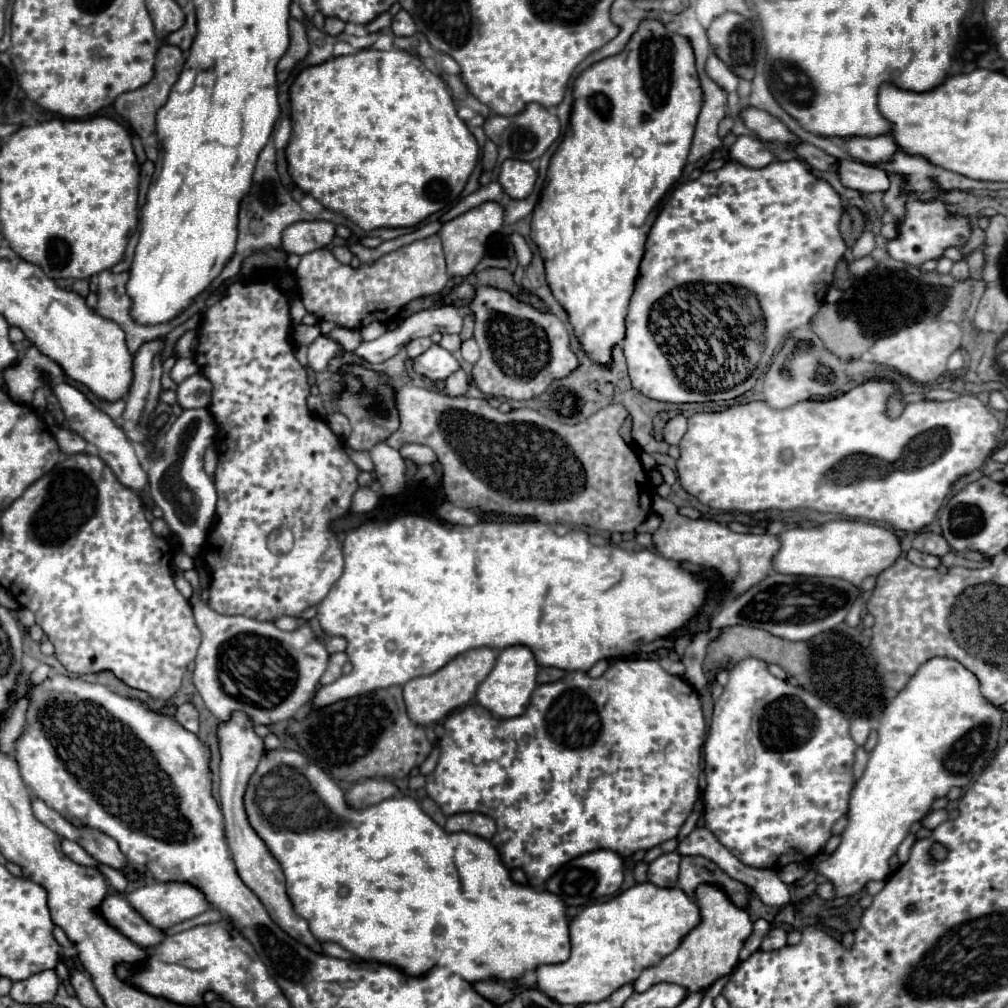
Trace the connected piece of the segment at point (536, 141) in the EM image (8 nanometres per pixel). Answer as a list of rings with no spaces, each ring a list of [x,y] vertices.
[[[530,103],[520,115],[488,117],[484,123],[484,131],[498,145],[498,163],[502,163],[506,159],[534,161],[534,159],[540,159],[542,153],[560,137],[560,121],[554,115],[554,111],[550,111],[538,103]]]

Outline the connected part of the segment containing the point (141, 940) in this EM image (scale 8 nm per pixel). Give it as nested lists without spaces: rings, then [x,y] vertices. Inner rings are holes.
[[[106,895],[98,907],[100,915],[108,925],[126,935],[132,943],[140,947],[148,947],[148,943],[156,943],[156,939],[164,939],[164,931],[156,931],[156,927],[148,927],[122,895]]]

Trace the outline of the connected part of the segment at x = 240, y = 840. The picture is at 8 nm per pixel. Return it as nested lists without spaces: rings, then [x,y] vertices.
[[[240,713],[232,715],[232,719],[228,723],[220,723],[218,739],[220,739],[220,755],[222,755],[222,763],[220,763],[220,805],[222,805],[222,813],[224,813],[224,821],[226,821],[226,835],[230,833],[230,851],[234,855],[236,869],[240,871],[240,877],[244,879],[244,883],[266,905],[266,911],[270,913],[270,917],[274,919],[274,923],[282,931],[286,931],[292,939],[306,945],[314,953],[322,953],[322,945],[310,933],[308,923],[292,909],[292,903],[286,895],[284,873],[282,873],[278,861],[270,855],[268,847],[256,835],[256,831],[252,831],[252,827],[246,819],[242,797],[244,797],[250,775],[256,771],[260,755],[264,755],[264,741],[254,733],[254,727],[252,727],[252,723],[248,723],[248,717],[240,715]]]

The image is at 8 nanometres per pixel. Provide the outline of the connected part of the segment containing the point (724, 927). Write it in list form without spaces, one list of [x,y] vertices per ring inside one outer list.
[[[702,883],[696,889],[694,901],[700,909],[700,925],[696,925],[690,933],[686,933],[680,941],[680,945],[666,955],[658,965],[648,967],[640,973],[640,977],[634,981],[636,991],[646,991],[654,983],[668,981],[668,983],[682,983],[688,987],[688,991],[706,989],[710,983],[714,983],[718,977],[730,973],[738,963],[738,953],[744,945],[744,941],[752,933],[752,919],[746,909],[736,907],[728,895],[710,883]]]

